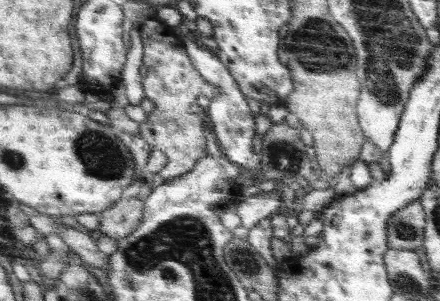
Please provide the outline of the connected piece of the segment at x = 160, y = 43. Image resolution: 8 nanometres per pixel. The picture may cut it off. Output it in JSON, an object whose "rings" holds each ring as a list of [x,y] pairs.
{"rings":[[[149,18],[139,26],[142,39],[142,63],[147,67],[147,75],[142,78],[145,98],[155,104],[155,109],[148,113],[147,119],[139,124],[140,135],[152,146],[153,150],[162,151],[168,159],[167,165],[160,171],[167,182],[185,175],[194,169],[195,164],[208,155],[208,139],[203,135],[203,109],[197,105],[199,95],[207,98],[219,97],[219,90],[207,82],[185,53],[181,41],[173,35],[173,26]]]}

